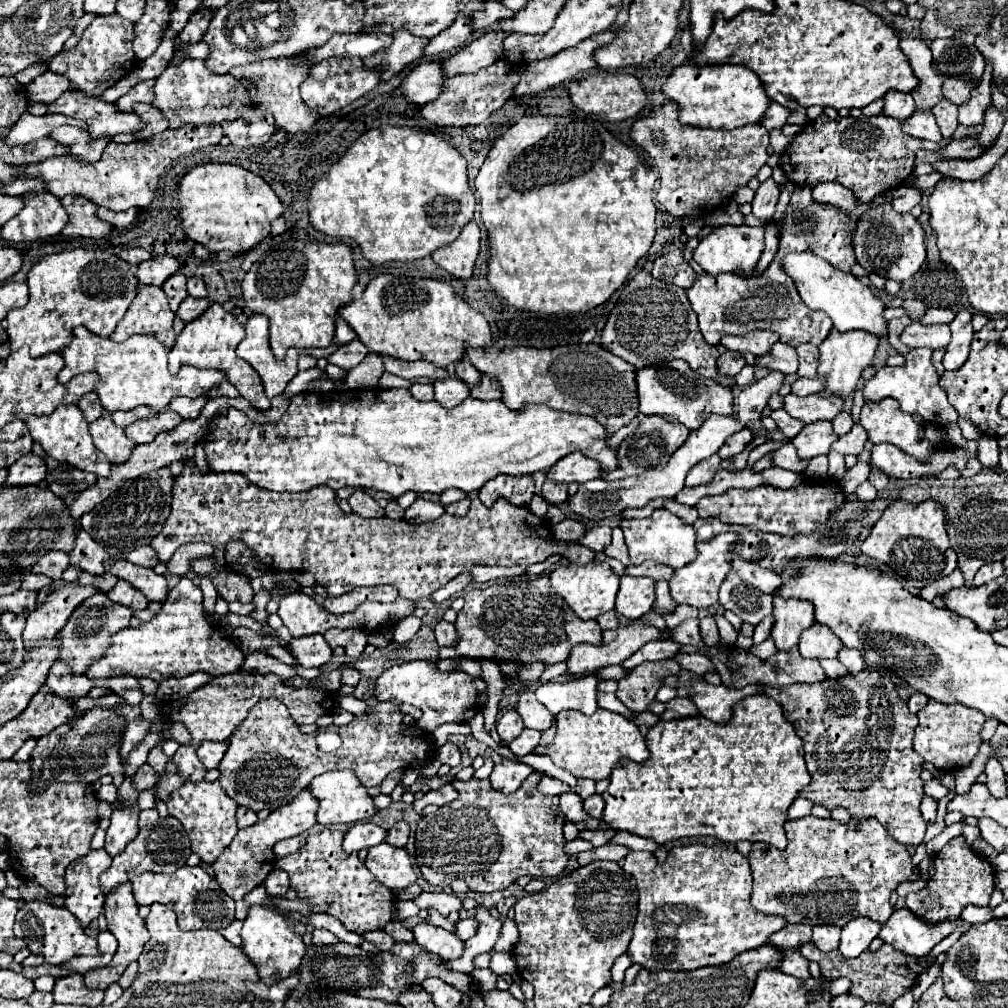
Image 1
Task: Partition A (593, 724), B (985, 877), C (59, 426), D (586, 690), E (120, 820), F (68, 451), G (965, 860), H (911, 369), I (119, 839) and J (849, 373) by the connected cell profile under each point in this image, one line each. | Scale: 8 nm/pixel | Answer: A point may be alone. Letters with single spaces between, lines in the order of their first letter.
A
B G
C F
D
E I
H
J

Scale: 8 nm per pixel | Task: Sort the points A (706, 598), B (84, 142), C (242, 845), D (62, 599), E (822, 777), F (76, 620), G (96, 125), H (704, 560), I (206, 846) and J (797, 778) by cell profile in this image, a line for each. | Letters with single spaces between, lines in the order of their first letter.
A H
B
C
D
E
F
G
I
J

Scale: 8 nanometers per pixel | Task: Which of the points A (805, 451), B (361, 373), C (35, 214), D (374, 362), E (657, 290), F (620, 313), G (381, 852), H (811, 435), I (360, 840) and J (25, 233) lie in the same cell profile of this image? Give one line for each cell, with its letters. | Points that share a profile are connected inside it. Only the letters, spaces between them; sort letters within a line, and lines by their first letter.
A H
B D
C J
E F
G
I

